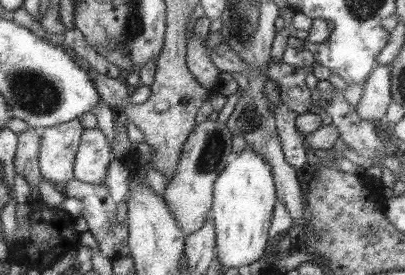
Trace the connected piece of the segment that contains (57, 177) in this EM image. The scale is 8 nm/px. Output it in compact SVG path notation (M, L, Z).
M79 119L45 128L38 154L42 178L63 186L74 178L74 160L85 129Z

